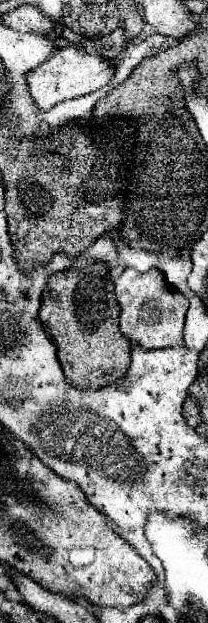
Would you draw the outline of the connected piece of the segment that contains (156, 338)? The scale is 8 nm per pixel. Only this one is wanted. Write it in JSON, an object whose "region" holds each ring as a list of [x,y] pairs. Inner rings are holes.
{"region":[[[128,267],[118,279],[114,279],[114,293],[120,303],[120,331],[128,335],[130,341],[140,343],[144,349],[182,345],[182,325],[188,311],[188,301],[180,291],[166,283],[162,271],[154,267],[146,273],[138,273]]]}

